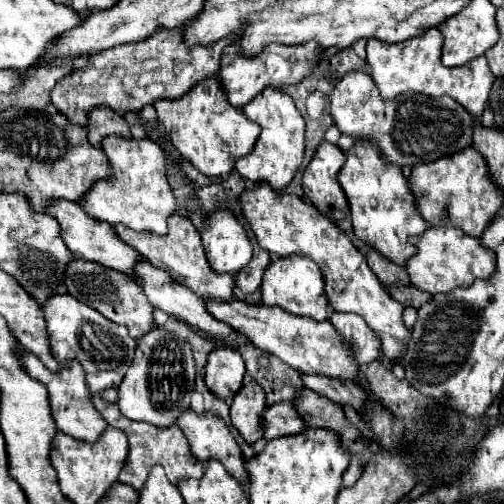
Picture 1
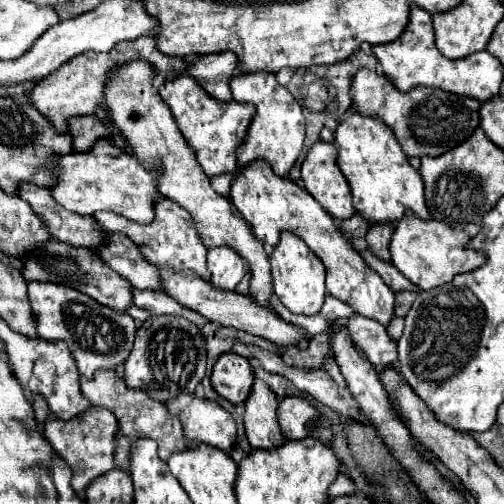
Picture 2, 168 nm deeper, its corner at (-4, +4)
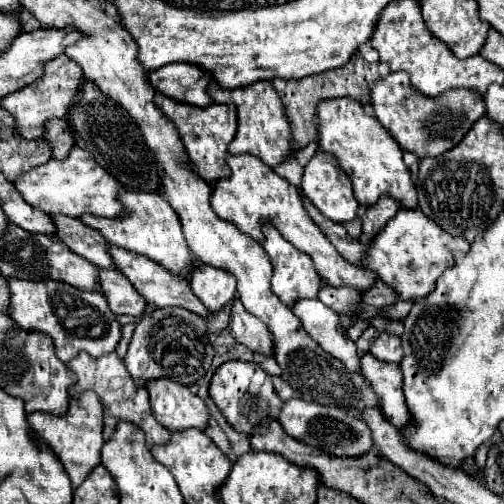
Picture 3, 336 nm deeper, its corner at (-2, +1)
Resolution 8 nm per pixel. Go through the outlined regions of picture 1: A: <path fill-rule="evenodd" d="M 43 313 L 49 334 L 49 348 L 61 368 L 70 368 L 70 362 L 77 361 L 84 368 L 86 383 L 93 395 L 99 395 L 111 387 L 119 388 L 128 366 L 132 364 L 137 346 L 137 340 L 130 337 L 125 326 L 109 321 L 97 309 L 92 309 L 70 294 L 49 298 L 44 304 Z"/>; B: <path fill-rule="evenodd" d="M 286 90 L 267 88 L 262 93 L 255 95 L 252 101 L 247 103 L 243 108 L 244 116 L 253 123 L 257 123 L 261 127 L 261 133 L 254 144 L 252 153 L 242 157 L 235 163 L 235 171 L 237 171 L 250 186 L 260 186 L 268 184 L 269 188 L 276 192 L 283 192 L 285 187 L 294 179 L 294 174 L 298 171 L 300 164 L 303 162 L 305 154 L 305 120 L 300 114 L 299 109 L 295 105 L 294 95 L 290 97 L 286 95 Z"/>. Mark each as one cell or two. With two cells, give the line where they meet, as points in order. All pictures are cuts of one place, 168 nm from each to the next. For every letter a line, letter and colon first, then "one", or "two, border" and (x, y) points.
A: one
B: one

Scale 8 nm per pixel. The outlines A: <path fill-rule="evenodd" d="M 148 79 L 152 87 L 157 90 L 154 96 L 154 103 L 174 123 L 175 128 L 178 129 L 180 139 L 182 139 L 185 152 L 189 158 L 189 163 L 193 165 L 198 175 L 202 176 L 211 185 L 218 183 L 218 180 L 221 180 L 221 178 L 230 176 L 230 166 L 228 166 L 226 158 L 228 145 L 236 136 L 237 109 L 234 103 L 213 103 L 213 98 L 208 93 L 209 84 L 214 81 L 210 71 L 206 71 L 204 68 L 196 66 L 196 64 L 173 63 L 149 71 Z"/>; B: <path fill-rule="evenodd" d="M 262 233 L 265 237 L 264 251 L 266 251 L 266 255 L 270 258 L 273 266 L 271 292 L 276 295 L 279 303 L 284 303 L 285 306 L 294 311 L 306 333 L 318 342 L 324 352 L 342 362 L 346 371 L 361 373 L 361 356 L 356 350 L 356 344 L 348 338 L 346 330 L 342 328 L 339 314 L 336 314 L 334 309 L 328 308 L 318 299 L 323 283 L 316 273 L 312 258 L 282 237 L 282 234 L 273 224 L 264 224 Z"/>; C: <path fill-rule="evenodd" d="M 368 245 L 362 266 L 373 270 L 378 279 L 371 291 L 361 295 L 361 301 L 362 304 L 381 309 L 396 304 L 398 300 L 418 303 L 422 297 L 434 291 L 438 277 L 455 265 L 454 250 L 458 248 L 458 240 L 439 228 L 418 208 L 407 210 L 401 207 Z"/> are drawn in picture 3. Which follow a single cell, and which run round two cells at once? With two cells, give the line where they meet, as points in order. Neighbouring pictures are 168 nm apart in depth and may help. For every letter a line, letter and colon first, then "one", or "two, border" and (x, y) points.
A: two, border (157, 92), (164, 93), (175, 100), (193, 103), (202, 107), (212, 103)
B: two, border (317, 299), (315, 297), (300, 299), (290, 308)
C: two, border (378, 278), (384, 281), (397, 294), (399, 299)

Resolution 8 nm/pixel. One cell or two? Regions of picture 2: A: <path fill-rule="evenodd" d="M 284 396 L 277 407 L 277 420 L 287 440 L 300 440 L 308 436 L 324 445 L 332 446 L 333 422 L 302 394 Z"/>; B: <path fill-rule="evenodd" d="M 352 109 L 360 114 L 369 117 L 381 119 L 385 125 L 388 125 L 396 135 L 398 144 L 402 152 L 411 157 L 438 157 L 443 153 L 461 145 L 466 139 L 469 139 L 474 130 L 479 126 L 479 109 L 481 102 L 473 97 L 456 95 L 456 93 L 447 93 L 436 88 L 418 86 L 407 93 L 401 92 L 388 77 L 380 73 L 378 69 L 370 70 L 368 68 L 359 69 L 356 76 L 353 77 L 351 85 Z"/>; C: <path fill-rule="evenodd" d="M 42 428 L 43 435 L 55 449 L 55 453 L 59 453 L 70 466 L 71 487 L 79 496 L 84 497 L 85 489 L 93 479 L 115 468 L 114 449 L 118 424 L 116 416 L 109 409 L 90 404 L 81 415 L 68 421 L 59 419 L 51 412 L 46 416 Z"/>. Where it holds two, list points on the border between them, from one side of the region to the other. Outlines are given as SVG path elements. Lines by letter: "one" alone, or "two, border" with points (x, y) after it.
A: one
B: one
C: one

